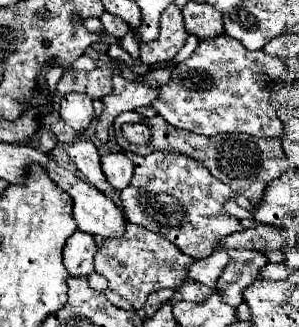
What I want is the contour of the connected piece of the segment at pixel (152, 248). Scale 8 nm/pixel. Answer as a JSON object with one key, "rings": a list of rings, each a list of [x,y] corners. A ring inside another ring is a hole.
{"rings":[[[127,223],[123,237],[107,239],[99,247],[95,255],[95,271],[101,273],[109,281],[109,289],[113,289],[123,299],[127,299],[133,305],[133,309],[141,309],[149,293],[157,289],[163,289],[163,287],[177,289],[187,281],[197,281],[203,285],[217,283],[227,261],[229,257],[225,255],[225,249],[217,249],[213,255],[201,261],[189,259],[185,253],[177,251],[177,247],[173,247],[173,243],[169,243],[159,233]]]}

